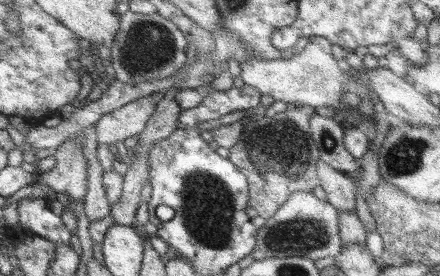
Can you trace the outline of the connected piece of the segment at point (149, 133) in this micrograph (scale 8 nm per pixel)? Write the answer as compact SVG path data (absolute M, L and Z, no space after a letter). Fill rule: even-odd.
M175 88L167 90L167 92L165 92L165 96L157 102L155 112L149 116L149 120L147 120L147 124L143 126L143 130L135 136L137 144L133 146L133 150L129 150L129 152L131 152L131 164L129 164L127 172L123 174L121 194L119 194L117 202L115 202L115 204L111 204L111 210L109 210L109 216L111 216L111 218L113 218L113 222L115 222L115 224L119 224L119 226L131 226L131 224L133 224L133 220L135 220L135 212L137 212L137 208L139 208L139 204L141 204L139 190L141 190L141 186L149 180L147 152L151 150L151 146L153 146L155 142L169 138L169 136L173 134L173 130L177 128L177 126L175 126L175 122L179 120L179 112L181 112L181 108L179 108L179 104L175 102L175 92L177 92Z

